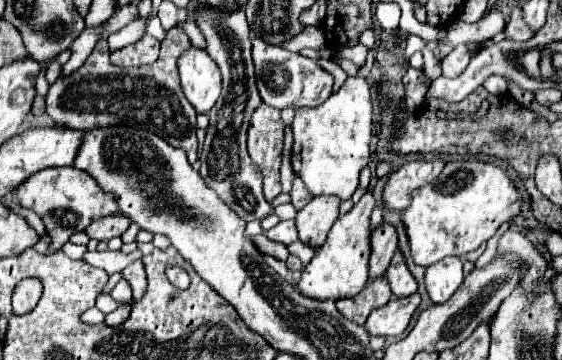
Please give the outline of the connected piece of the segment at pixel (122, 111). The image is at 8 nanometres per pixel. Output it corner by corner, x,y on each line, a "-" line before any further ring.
173,27
161,41
161,53
155,63
119,69
111,65
109,45
105,39
101,39
97,41
91,57
87,57
83,67
79,67
73,75
59,77
59,81
51,85
45,97
47,115
53,119
53,123
75,129
117,125
147,129
149,133
169,141
173,147
183,149
187,153
189,163
195,163
197,161
195,111
193,105
185,99
177,75
177,57
189,47
191,47
189,37
179,27

